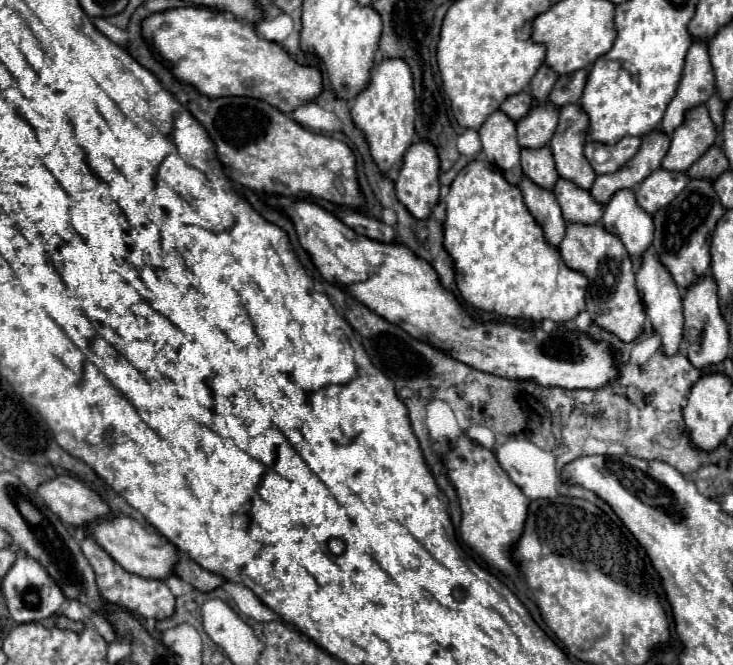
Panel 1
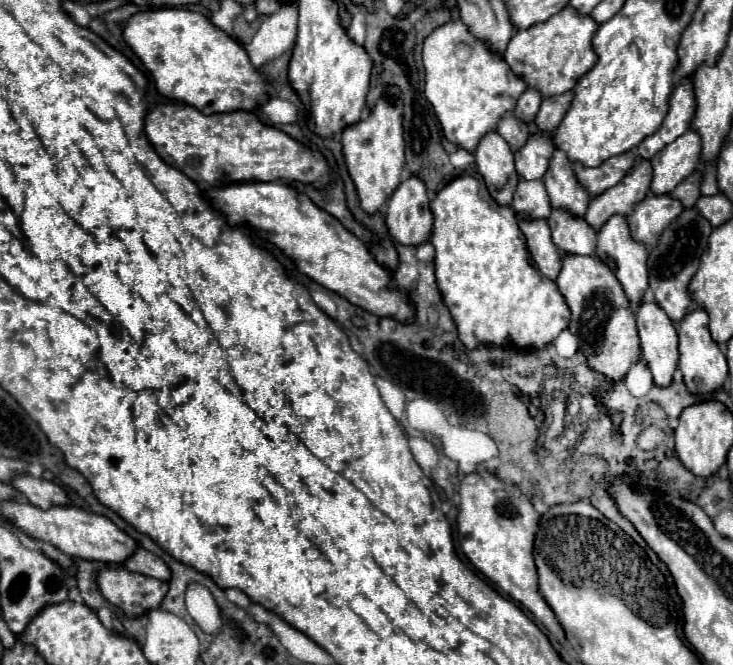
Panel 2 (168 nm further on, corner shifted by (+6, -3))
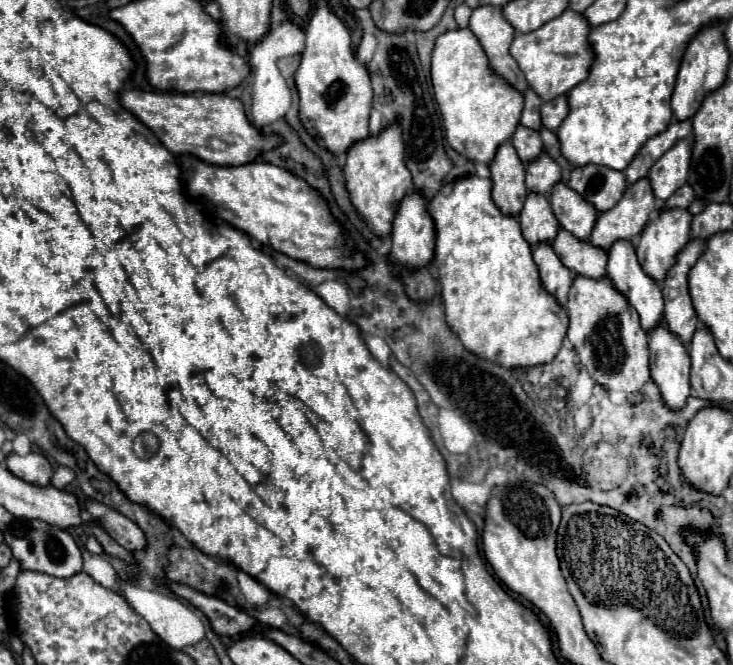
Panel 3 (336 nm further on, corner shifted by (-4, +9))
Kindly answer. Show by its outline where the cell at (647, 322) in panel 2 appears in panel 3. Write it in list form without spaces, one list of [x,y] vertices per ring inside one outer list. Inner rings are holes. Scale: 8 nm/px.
[[[659,324],[649,334],[651,350],[651,380],[657,384],[661,398],[671,412],[685,408],[691,394],[689,386],[689,354],[687,348],[673,336],[665,324]]]

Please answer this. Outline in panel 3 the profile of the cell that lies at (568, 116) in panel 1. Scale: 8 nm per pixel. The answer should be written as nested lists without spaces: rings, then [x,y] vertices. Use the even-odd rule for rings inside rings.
[[[563,182],[555,186],[549,202],[559,226],[571,232],[575,238],[587,242],[597,220],[595,208],[591,208],[591,204],[585,202],[581,196],[575,196],[575,192],[571,192],[571,188],[567,188],[567,184]]]

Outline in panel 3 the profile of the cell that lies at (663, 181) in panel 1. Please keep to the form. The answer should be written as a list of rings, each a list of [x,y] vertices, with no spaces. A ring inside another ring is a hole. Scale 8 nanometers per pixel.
[[[673,208],[671,212],[659,212],[659,216],[655,216],[647,226],[645,230],[641,232],[639,240],[637,240],[637,260],[643,268],[643,272],[653,278],[659,286],[663,284],[667,272],[671,266],[675,266],[677,262],[677,252],[681,252],[687,242],[689,242],[689,228],[691,228],[691,220],[693,216],[689,214],[689,210],[679,210],[679,208]]]

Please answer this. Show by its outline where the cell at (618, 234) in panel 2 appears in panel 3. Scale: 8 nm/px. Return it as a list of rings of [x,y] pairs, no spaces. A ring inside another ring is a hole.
[[[619,240],[611,246],[609,250],[609,262],[607,262],[607,278],[611,280],[613,288],[619,290],[629,304],[637,310],[639,320],[641,320],[641,328],[645,332],[655,330],[661,322],[663,322],[663,296],[661,296],[661,288],[657,284],[651,284],[651,280],[647,280],[647,276],[643,276],[643,270],[639,268],[639,262],[635,260],[635,250],[631,242]]]

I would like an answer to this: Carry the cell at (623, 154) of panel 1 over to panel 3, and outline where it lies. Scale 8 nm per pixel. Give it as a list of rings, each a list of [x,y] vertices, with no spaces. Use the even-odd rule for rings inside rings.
[[[589,164],[587,168],[575,168],[571,172],[569,188],[593,204],[597,212],[607,212],[621,200],[627,182],[623,180],[623,172]]]

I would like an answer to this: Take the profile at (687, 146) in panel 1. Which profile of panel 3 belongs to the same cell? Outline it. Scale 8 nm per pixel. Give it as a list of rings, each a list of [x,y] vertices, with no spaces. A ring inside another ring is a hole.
[[[679,140],[651,166],[651,190],[655,198],[667,200],[687,182],[691,160],[691,140]]]

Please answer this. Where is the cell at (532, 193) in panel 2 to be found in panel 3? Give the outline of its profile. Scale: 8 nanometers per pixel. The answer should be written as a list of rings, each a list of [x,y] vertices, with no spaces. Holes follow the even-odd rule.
[[[527,196],[525,206],[519,214],[519,224],[523,230],[523,238],[531,248],[539,244],[553,244],[559,224],[555,224],[555,216],[551,212],[551,204],[545,196]]]

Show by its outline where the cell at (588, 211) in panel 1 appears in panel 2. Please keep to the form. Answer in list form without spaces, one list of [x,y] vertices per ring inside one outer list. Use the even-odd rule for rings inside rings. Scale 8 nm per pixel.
[[[553,208],[549,216],[553,242],[557,248],[573,254],[593,254],[597,244],[597,230],[585,222],[585,218],[571,214],[565,208]]]

